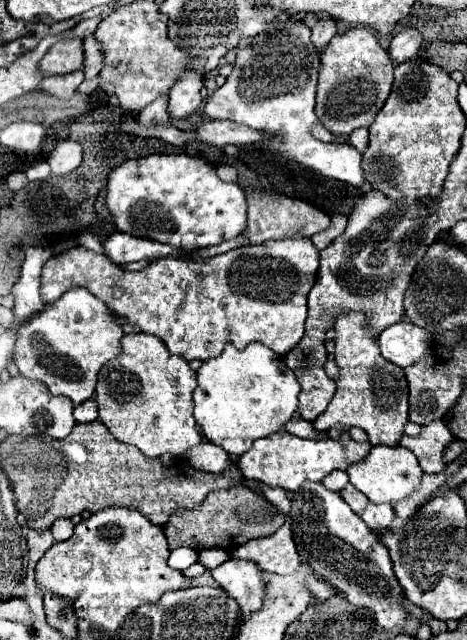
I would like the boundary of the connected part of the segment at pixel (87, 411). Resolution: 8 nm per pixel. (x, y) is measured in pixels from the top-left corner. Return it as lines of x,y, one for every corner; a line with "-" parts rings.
88,399
80,405
74,407
74,419
78,423
92,423
98,419
98,409
96,409
96,401
94,399

